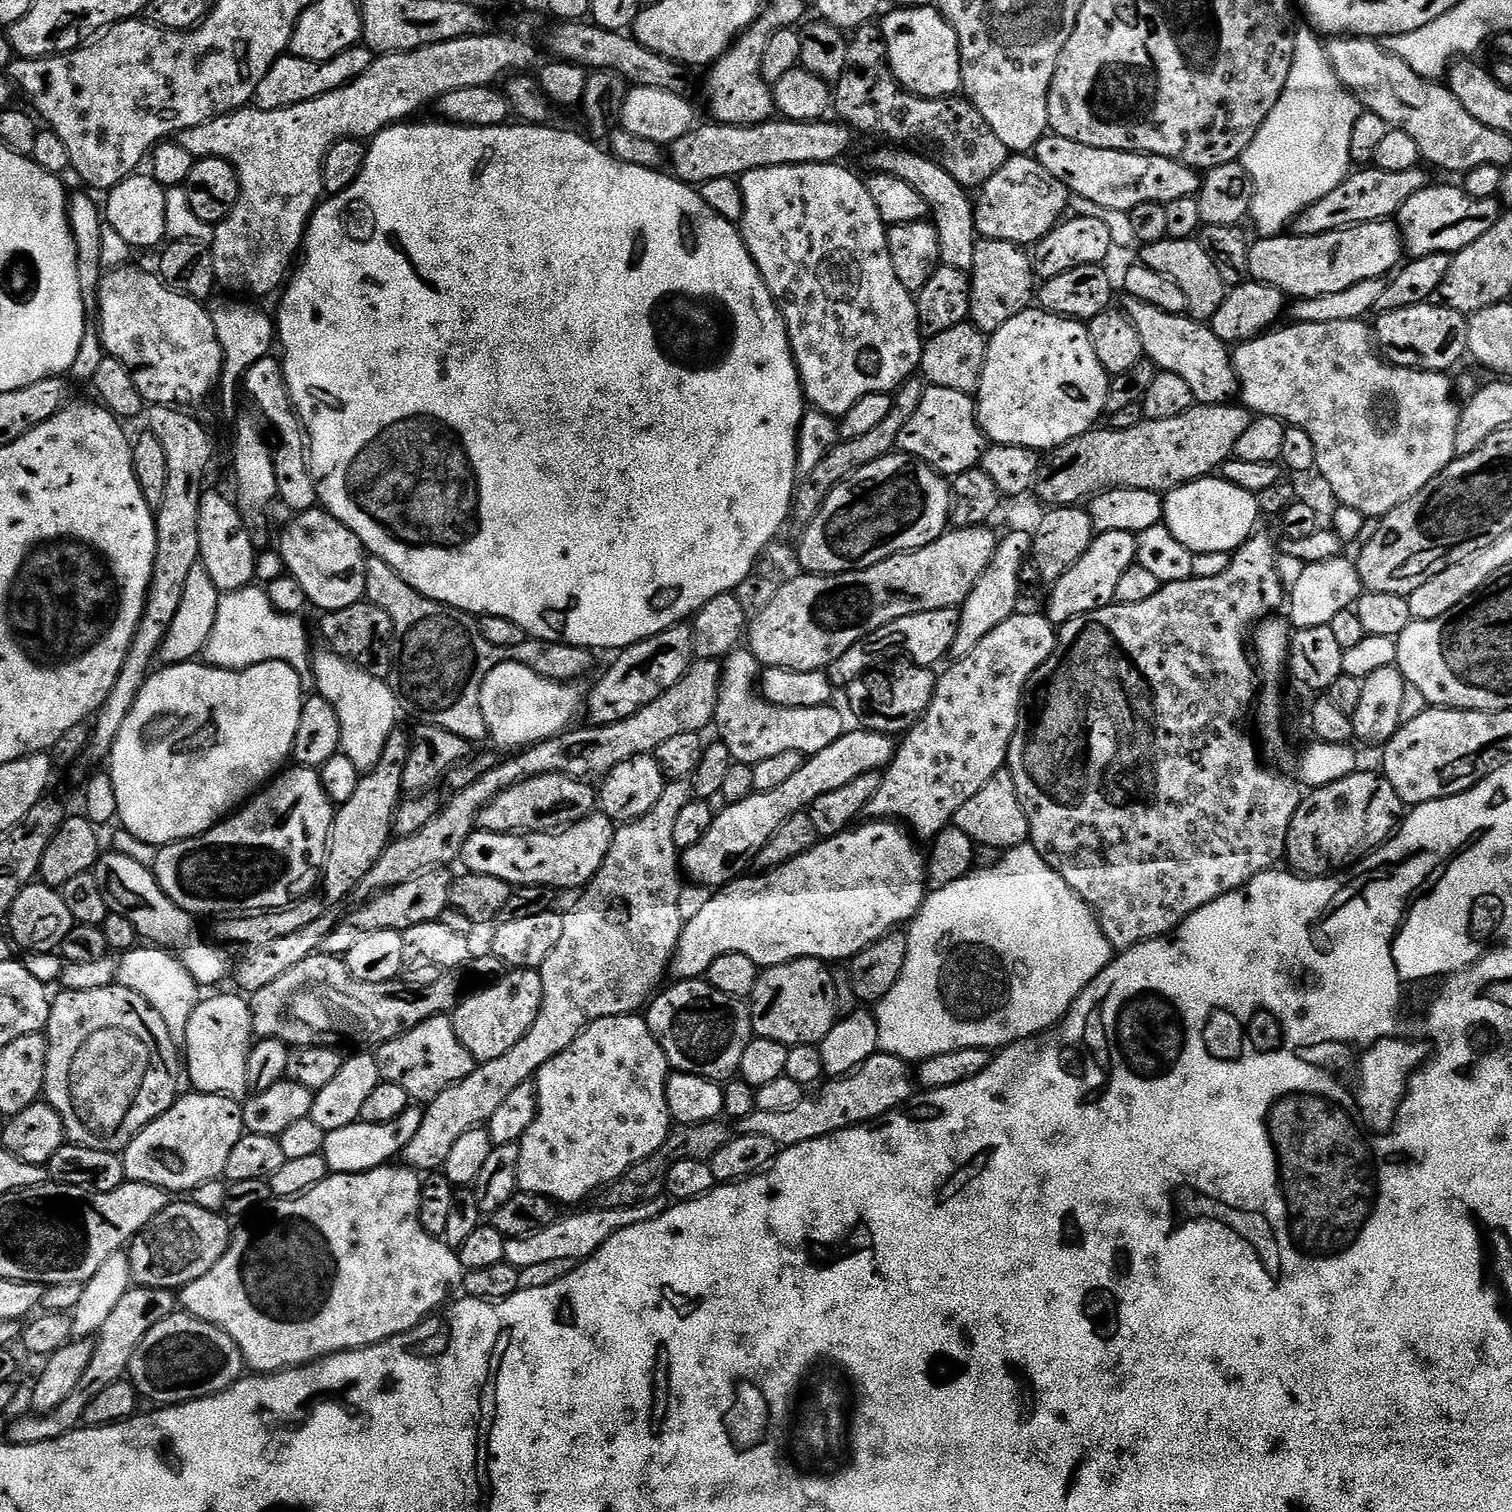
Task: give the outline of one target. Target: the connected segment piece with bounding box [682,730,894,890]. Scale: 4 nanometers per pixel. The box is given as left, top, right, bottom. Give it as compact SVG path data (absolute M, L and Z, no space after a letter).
M845 731L838 742L830 742L826 750L807 757L802 770L798 770L798 774L793 774L787 782L782 782L778 790L757 792L742 802L727 805L720 813L713 815L710 830L706 830L706 838L683 849L683 875L691 883L703 884L709 890L719 890L733 880L741 879L755 861L758 850L770 842L774 830L778 830L786 818L811 808L818 798L822 798L822 794L830 794L830 790L842 790L842 786L854 782L854 778L862 774L887 768L894 755L893 737L883 732L859 731Z

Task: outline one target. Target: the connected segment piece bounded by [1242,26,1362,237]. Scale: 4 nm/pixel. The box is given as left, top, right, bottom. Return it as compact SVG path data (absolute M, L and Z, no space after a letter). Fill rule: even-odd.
M1297 27L1294 38L1294 66L1290 66L1290 78L1286 78L1286 90L1278 98L1278 106L1270 110L1270 118L1262 122L1254 142L1246 146L1242 163L1250 174L1254 186L1250 220L1256 223L1261 237L1278 236L1291 225L1302 210L1314 206L1320 198L1326 198L1334 186L1338 186L1350 174L1353 167L1350 154L1350 133L1354 131L1354 122L1358 122L1362 105L1354 93L1349 92L1333 70L1328 57L1328 49L1321 37L1311 27Z

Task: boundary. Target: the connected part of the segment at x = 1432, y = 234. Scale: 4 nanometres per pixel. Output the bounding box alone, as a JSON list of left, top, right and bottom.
[1398,182,1502,258]

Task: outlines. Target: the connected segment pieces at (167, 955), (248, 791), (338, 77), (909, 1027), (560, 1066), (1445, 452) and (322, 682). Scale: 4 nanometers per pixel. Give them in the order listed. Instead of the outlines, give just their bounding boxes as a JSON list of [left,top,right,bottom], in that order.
[[116,946,202,1046],[110,662,306,846],[254,46,374,110],[874,843,1114,1062],[517,1014,674,1206],[1232,320,1460,517],[310,650,398,770]]

